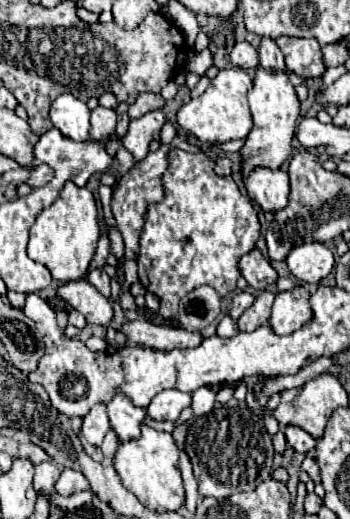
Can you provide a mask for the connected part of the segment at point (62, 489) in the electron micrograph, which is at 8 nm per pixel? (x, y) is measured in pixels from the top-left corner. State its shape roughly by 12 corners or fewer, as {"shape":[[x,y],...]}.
{"shape":[[64,468],[56,492],[70,496],[88,490],[82,472]]}

